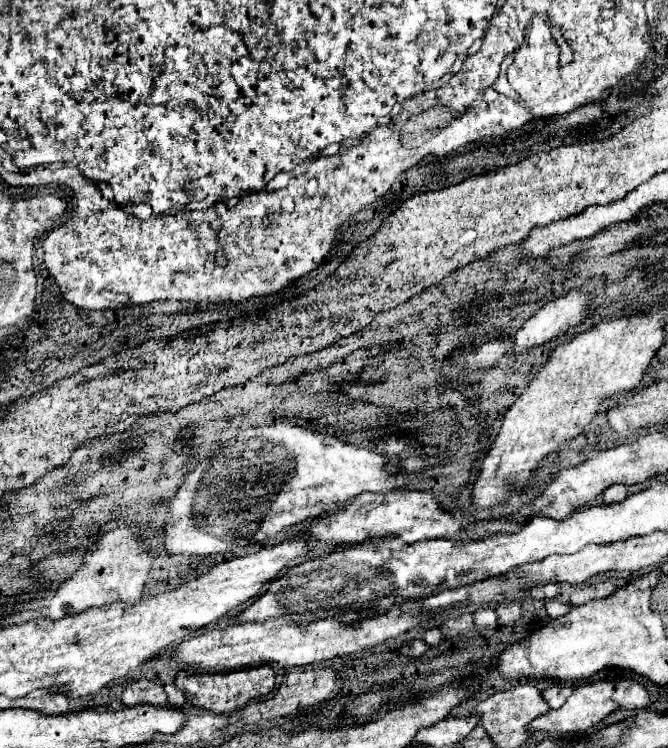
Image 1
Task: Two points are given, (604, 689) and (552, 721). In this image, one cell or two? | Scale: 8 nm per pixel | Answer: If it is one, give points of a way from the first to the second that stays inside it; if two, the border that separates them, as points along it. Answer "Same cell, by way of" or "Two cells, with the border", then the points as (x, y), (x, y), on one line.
Same cell, by way of (579, 699)

